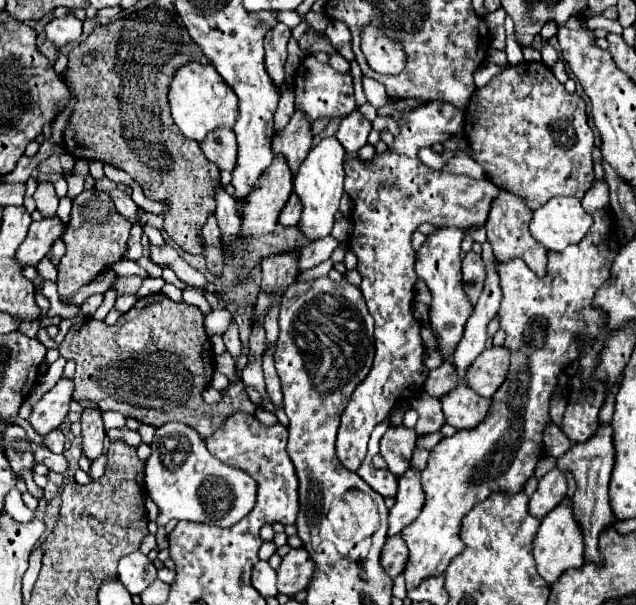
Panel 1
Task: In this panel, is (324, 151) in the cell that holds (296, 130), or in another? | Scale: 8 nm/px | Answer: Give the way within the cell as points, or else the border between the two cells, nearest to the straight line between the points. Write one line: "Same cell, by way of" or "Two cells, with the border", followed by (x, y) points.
Two cells, with the border (294, 176), (296, 176), (296, 173), (299, 171), (300, 165), (304, 162), (304, 159), (306, 159), (312, 147)

